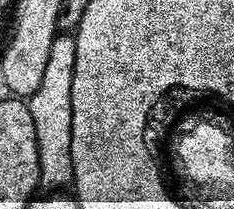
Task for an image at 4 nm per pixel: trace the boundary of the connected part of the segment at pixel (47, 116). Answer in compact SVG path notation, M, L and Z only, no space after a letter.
M69 31L58 32L51 43L51 55L47 55L47 68L43 70L43 83L39 91L27 98L31 119L35 122L35 139L39 147L40 184L69 185L73 180L73 156L71 155L71 83L75 71L76 36Z

